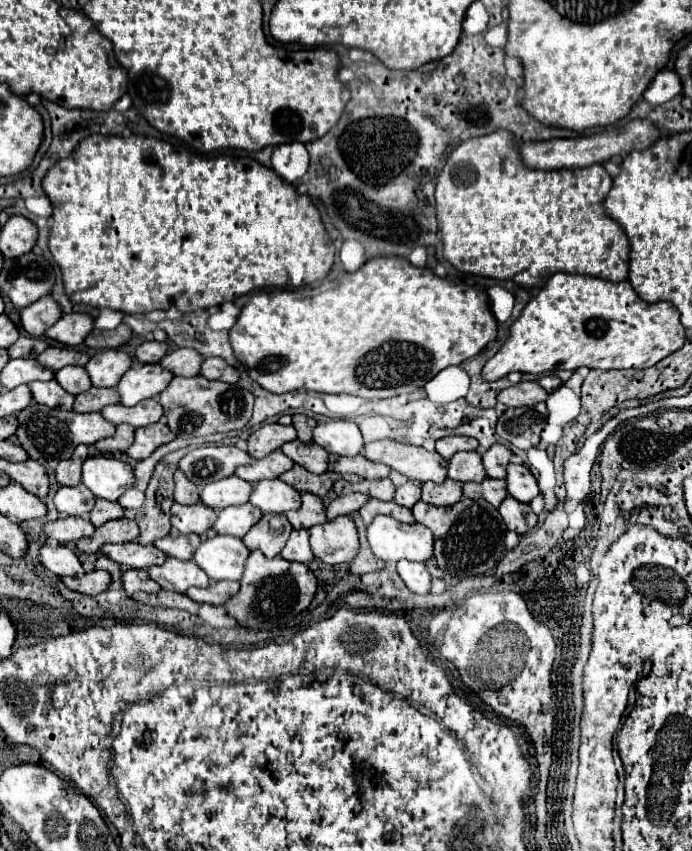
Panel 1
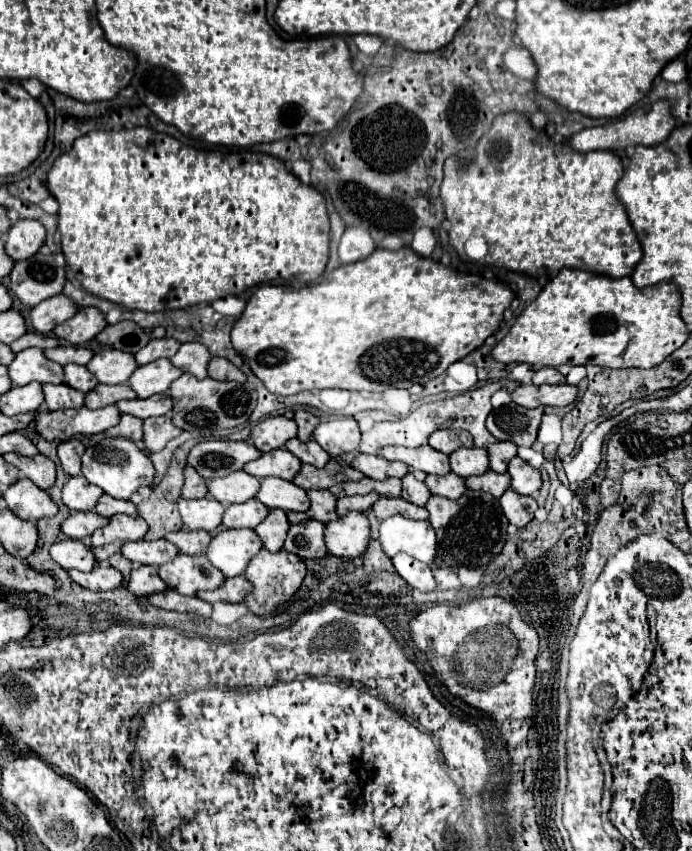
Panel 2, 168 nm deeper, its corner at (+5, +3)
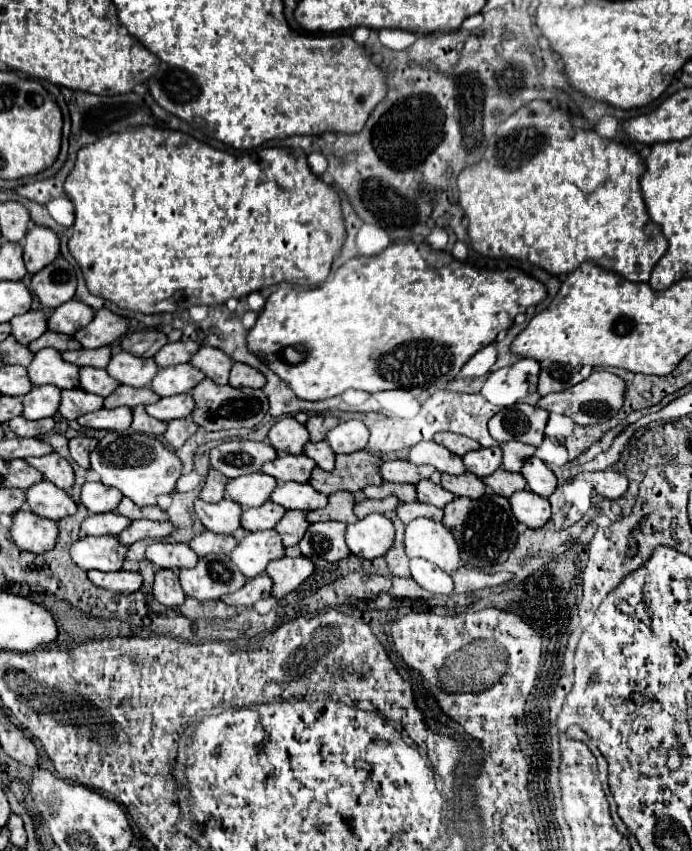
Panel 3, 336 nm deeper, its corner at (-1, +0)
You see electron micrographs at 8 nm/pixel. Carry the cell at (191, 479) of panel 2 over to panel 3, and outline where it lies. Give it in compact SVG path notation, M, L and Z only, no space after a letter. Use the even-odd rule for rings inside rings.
M209 469L209 475L205 479L205 485L199 493L199 499L203 501L209 501L209 503L217 503L223 499L223 491L225 491L225 483L227 483L227 477L219 475L219 471L215 469Z

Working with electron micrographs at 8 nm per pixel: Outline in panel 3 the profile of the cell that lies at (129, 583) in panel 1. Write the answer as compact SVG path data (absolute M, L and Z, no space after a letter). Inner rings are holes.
M169 569L155 571L153 597L167 607L175 607L175 605L181 605L185 601L185 593L179 585L179 577L175 571L169 571Z

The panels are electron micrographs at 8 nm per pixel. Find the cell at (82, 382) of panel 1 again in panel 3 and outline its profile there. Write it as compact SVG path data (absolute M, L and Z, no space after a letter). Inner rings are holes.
M81 367L79 369L79 385L95 395L107 397L111 395L111 391L115 391L115 387L119 385L113 377L107 375L105 369L97 369L97 367Z

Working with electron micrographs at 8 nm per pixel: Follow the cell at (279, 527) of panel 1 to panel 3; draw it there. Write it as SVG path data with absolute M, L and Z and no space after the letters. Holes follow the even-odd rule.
M287 511L283 515L283 519L275 525L275 531L281 535L283 539L283 547L289 549L293 545L297 545L307 529L307 521L305 521L305 513L303 511Z

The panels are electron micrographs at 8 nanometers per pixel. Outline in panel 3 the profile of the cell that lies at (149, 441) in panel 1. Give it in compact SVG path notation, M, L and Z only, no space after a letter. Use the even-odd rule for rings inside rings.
M175 419L167 423L163 439L171 449L179 449L195 431L197 431L197 425L191 419Z

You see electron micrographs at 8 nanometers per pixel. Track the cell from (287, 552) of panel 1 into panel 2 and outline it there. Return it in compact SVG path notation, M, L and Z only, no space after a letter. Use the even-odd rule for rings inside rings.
M317 520L295 524L289 528L285 538L285 550L297 554L299 558L323 558L327 554L323 532L325 524Z

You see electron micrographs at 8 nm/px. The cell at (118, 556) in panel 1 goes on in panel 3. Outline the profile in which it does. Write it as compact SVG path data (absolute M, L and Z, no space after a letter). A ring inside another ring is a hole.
M153 541L147 547L145 553L147 561L153 563L155 567L163 567L163 569L183 569L183 567L195 567L195 561L199 559L187 543L169 543L169 541Z

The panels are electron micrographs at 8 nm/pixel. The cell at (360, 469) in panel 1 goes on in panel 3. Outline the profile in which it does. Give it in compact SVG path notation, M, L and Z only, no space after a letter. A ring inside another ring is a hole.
M383 461L379 465L379 475L385 481L395 483L417 483L421 479L429 479L435 469L429 465L411 465L409 461Z

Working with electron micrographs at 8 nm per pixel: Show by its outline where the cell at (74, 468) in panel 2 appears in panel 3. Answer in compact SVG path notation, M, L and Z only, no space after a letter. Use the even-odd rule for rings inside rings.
M75 437L69 441L69 451L71 457L75 459L75 463L79 463L83 469L89 469L89 453L95 449L97 439L89 439L89 437Z

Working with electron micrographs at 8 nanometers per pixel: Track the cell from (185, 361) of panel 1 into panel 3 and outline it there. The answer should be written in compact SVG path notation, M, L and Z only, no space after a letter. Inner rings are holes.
M201 345L201 349L191 357L189 363L195 365L199 371L203 371L205 377L213 379L217 385L227 383L227 377L233 365L231 357L227 357L223 351L215 347L205 347L205 345Z

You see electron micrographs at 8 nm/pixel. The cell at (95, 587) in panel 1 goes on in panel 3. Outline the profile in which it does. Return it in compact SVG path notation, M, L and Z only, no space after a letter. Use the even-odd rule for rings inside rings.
M87 571L87 577L97 587L103 587L103 589L109 589L109 591L123 591L123 593L137 591L143 583L141 575L131 573L131 571L113 571L113 573Z

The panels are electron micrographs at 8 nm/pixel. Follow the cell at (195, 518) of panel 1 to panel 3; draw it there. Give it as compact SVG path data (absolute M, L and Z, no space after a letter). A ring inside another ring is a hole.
M197 499L195 513L205 529L221 535L231 535L239 527L241 507L229 499L221 499L219 503L205 503Z

